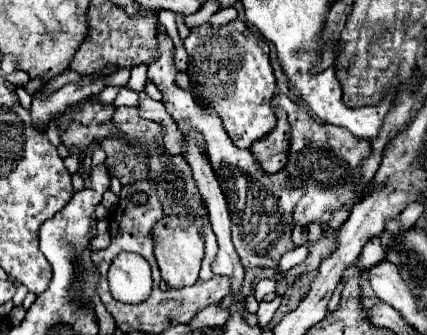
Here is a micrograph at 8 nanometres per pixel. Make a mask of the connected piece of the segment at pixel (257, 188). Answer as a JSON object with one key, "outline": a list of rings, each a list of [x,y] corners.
{"outline":[[[166,29],[158,31],[156,35],[158,43],[158,57],[154,57],[148,65],[148,79],[162,91],[164,107],[176,121],[180,133],[188,137],[190,133],[198,131],[204,137],[204,155],[214,167],[214,173],[220,181],[220,187],[226,195],[228,201],[228,211],[232,217],[232,243],[238,251],[238,257],[244,265],[248,267],[278,267],[280,257],[294,249],[294,243],[290,239],[292,233],[292,211],[298,199],[302,197],[302,189],[284,189],[284,181],[288,179],[286,171],[278,173],[264,173],[260,165],[254,161],[252,153],[248,149],[240,149],[232,145],[232,139],[228,133],[224,133],[220,117],[212,113],[212,109],[202,109],[198,101],[192,97],[190,91],[184,91],[176,85],[176,75],[180,73],[174,65],[174,43]]]}

